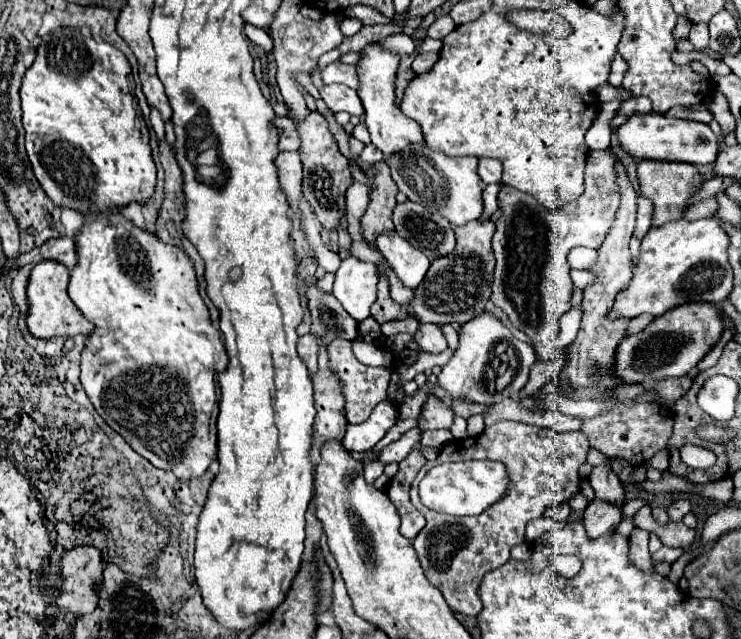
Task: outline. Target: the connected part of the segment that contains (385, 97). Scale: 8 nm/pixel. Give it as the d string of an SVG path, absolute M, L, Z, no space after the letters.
M370 43L360 51L360 61L356 63L358 77L360 77L360 89L358 97L362 99L364 105L364 115L366 115L366 127L370 133L372 143L384 153L392 155L396 151L406 149L410 143L424 143L422 129L416 121L408 119L398 107L396 107L396 95L394 95L394 81L396 81L396 71L398 71L400 57L398 53L386 51L380 43Z

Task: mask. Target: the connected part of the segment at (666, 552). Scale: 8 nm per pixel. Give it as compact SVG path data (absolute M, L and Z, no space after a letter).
M662 547L660 551L656 551L652 557L656 559L656 561L668 561L668 563L674 563L680 555L684 553L684 549L682 547L678 547L678 549L674 549L674 547Z

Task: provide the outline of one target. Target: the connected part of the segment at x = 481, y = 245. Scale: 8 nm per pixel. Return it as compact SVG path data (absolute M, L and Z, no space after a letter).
M476 219L462 227L454 227L456 249L448 257L432 261L424 281L414 291L412 309L422 323L452 323L464 325L472 317L478 317L486 311L486 303L492 295L492 273L494 273L494 253L492 253L492 235L496 227L490 219Z

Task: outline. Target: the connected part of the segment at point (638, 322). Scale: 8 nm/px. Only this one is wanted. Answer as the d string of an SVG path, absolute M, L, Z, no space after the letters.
M650 314L639 315L630 322L627 333L636 334L645 329L653 320L654 317L652 317Z

